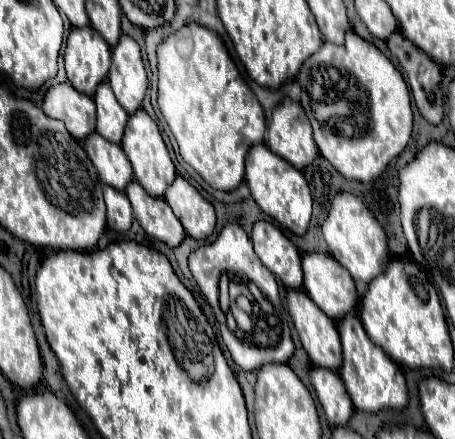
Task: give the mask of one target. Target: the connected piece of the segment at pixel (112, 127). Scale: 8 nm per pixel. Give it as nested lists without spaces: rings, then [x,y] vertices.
[[[102,82],[96,90],[94,96],[96,108],[98,108],[98,122],[96,122],[96,132],[100,136],[104,136],[106,140],[120,144],[122,134],[124,134],[124,126],[128,122],[128,114],[126,110],[118,104],[112,88],[108,82]]]

